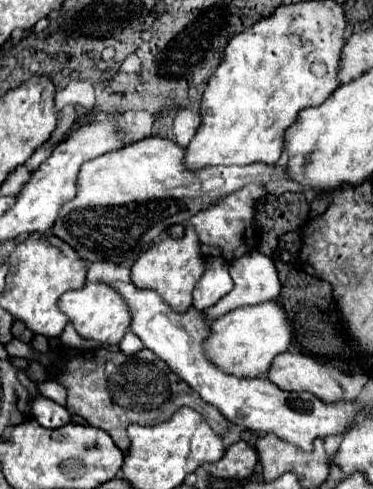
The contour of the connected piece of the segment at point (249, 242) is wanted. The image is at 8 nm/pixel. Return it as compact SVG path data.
M250 184L244 186L242 190L224 196L216 206L210 206L202 212L198 212L196 216L190 218L190 224L196 228L200 242L206 246L218 246L222 248L222 256L232 262L236 258L240 258L242 254L250 252L256 244L256 236L254 236L254 202L258 198L262 198L266 194L262 184Z

